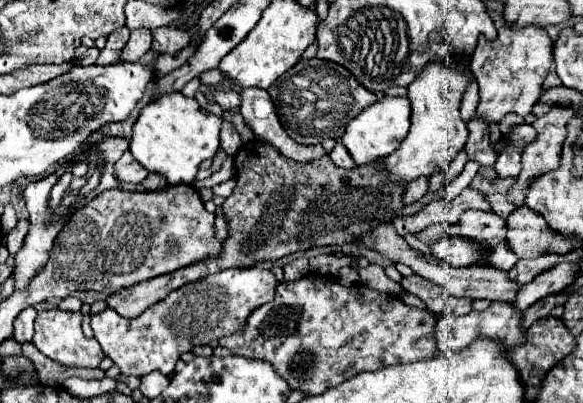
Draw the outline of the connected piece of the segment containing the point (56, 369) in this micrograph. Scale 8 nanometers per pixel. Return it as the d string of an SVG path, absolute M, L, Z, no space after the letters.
M22 343L22 355L32 357L32 363L36 363L36 371L38 371L38 379L44 385L62 385L68 377L80 377L80 379L104 379L106 371L100 369L62 367L59 363L52 361L42 355L34 343Z

